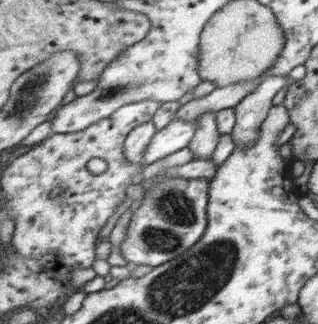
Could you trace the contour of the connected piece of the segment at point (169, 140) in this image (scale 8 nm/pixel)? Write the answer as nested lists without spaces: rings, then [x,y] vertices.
[[[173,119],[166,127],[158,130],[144,152],[144,164],[153,164],[177,150],[190,146],[197,130],[196,119]]]

